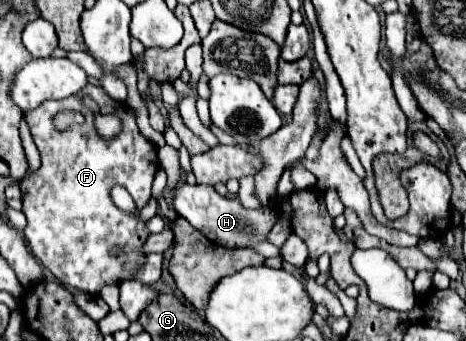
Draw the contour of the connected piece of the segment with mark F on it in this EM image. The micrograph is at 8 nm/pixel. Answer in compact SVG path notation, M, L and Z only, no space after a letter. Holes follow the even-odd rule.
M88 83L80 93L72 95L68 99L44 101L40 107L28 111L24 115L24 119L30 127L32 139L36 143L38 151L40 151L40 157L42 157L40 169L34 171L34 175L22 183L22 213L28 219L28 225L24 229L24 237L28 241L28 247L30 247L32 255L46 269L50 269L62 285L80 289L84 293L98 295L98 291L104 283L122 283L122 281L126 281L132 275L132 271L144 263L144 253L140 251L140 247L144 245L148 229L146 229L146 223L140 221L136 215L124 213L112 203L110 189L114 185L126 187L128 193L132 195L136 207L142 209L152 197L150 189L152 189L154 175L158 171L156 147L148 139L142 137L130 109L124 103L116 103L116 101L108 99L108 95L104 95L104 91L98 85L92 85L92 83ZM84 95L90 95L100 105L100 113L114 113L116 117L120 117L122 131L116 137L104 139L102 135L98 135L96 125L94 125L94 113L90 113L82 107L82 97ZM66 109L82 113L86 117L86 123L84 125L72 125L64 131L58 131L54 127L54 117L56 117L58 111L66 111ZM116 245L122 247L120 257L110 255L110 249L116 247Z

